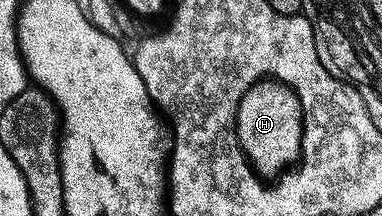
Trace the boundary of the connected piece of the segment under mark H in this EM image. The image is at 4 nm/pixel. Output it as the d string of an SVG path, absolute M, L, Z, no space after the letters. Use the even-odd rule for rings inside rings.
M273 80L259 82L258 85L252 87L240 104L238 139L242 145L243 154L259 175L274 174L273 176L278 176L289 171L302 157L302 108L298 104L298 95L283 82Z

